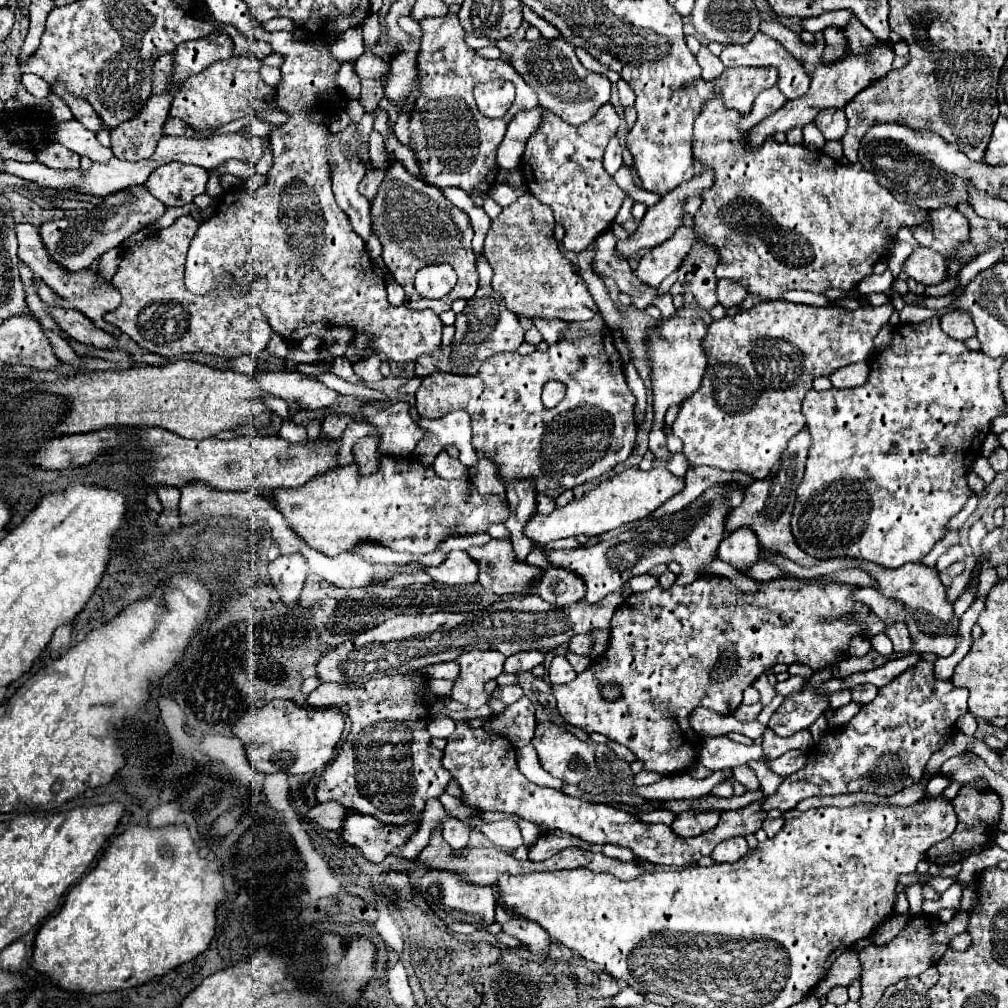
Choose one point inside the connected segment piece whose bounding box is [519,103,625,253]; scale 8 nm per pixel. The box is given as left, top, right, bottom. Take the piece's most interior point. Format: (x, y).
(561, 166)

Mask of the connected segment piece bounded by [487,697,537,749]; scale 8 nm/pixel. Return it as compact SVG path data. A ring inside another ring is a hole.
M521 697L517 703L509 705L505 713L497 715L491 723L487 723L487 729L493 729L495 733L507 737L513 747L521 749L531 743L533 731L537 725L535 719L535 707L529 697Z

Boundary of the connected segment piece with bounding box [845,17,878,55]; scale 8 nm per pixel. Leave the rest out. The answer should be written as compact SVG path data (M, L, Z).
M853 17L849 21L849 25L845 27L845 35L849 39L849 45L856 54L867 54L870 47L877 44L877 39L873 37L873 33L869 33L869 29L865 29L865 25L861 25L861 21L857 21L857 17Z

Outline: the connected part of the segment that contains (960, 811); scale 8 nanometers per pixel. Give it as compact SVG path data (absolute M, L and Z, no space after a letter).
M963 785L957 793L957 797L951 801L955 813L957 813L957 829L941 843L933 845L927 853L927 861L935 863L935 865L949 865L949 863L959 863L965 857L979 853L981 849L987 849L993 841L991 841L991 833L989 827L998 824L1001 817L1001 799L993 789L987 791L977 791L973 785Z

